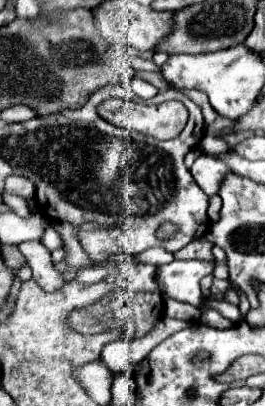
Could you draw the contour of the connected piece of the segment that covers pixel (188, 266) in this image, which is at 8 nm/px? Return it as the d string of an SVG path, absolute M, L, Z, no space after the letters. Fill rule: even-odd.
M172 260L170 264L162 264L160 270L157 269L156 272L156 282L160 286L160 296L200 306L202 304L200 280L206 274L212 274L212 270L214 270L214 262L202 262L202 260Z

